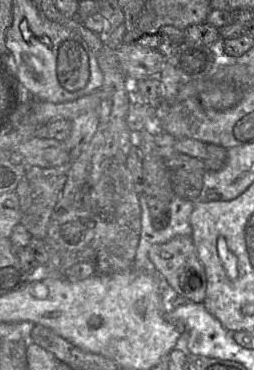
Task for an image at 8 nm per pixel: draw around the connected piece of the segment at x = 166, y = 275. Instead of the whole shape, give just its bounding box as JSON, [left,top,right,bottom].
[148,235,206,303]

